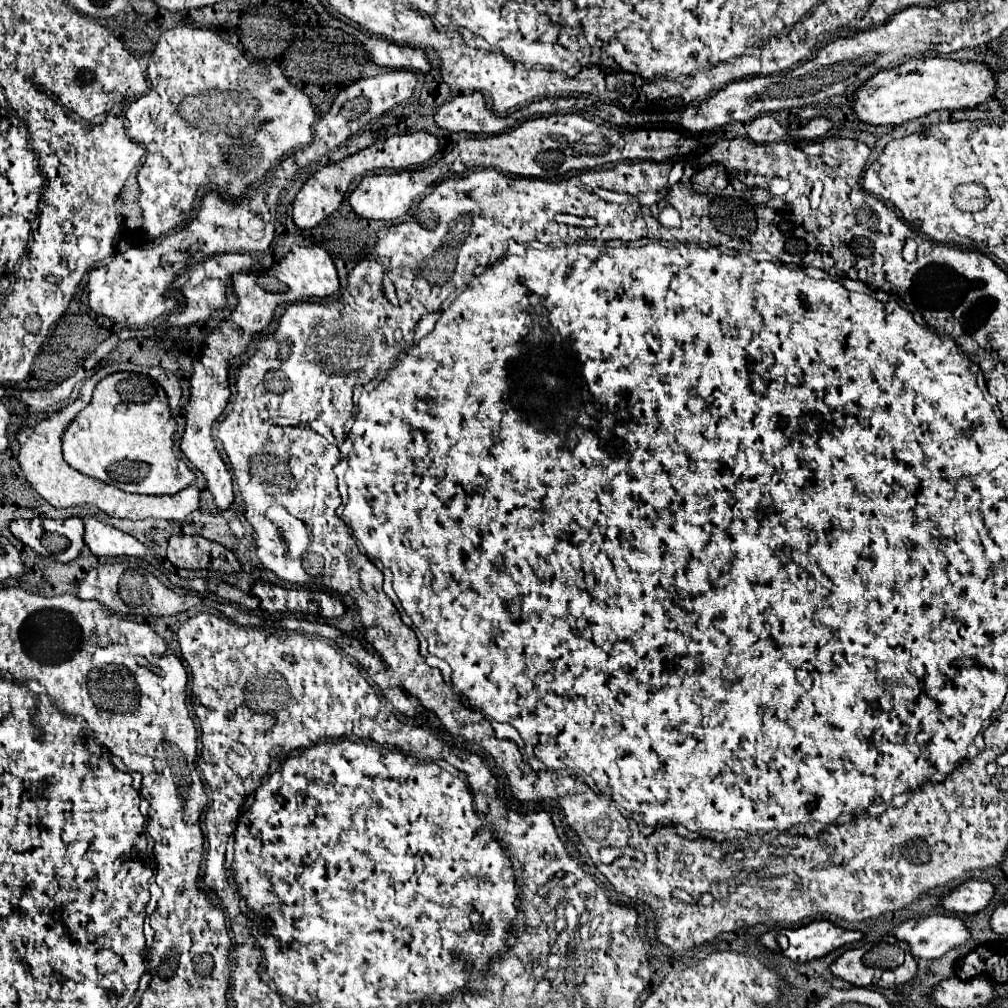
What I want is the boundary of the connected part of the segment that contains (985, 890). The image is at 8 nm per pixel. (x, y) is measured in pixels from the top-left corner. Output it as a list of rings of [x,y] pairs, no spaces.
[[[966,881],[942,899],[942,907],[952,913],[978,913],[992,901],[996,887],[986,881]]]

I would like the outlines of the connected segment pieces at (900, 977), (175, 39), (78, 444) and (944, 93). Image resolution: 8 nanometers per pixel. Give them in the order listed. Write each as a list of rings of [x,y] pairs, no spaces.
[[[896,941],[896,945],[904,951],[904,963],[894,969],[896,985],[902,985],[902,983],[910,981],[918,973],[918,965],[916,965],[916,959],[912,957],[912,951],[908,949],[908,945],[904,945],[904,941]]]
[[[180,25],[164,31],[148,63],[148,89],[148,93],[128,107],[124,127],[130,141],[144,147],[138,183],[142,191],[140,209],[144,231],[150,239],[192,219],[200,187],[220,189],[238,201],[250,185],[262,181],[284,155],[308,147],[312,141],[312,123],[316,119],[312,97],[292,85],[284,73],[272,73],[260,61],[248,59],[238,45],[228,43],[214,29]]]
[[[132,371],[112,373],[96,385],[90,405],[66,429],[64,459],[76,471],[128,493],[174,495],[196,479],[194,471],[176,457],[172,441],[176,427],[168,397],[154,379]]]
[[[916,57],[894,69],[876,73],[856,91],[854,111],[872,125],[902,125],[930,111],[976,107],[996,93],[996,75],[986,63],[944,57]]]

